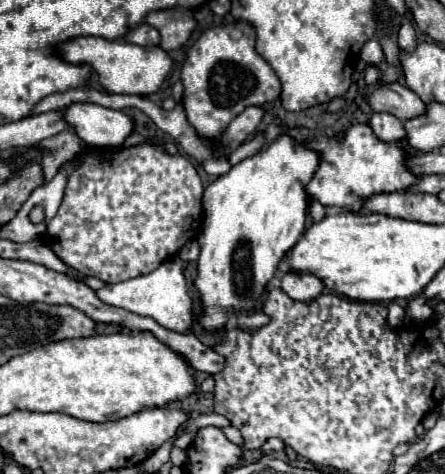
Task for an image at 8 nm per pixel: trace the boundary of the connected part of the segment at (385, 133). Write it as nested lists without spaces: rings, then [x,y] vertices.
[[[371,114],[369,126],[373,130],[373,134],[383,140],[383,142],[399,142],[403,140],[403,126],[399,126],[399,118],[395,118],[393,114]]]

